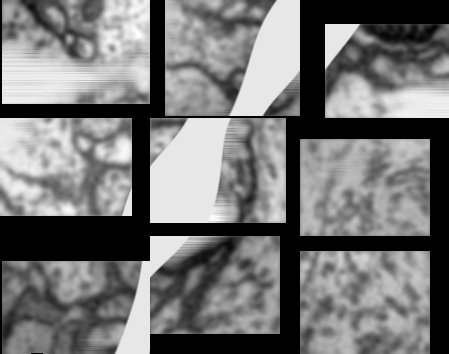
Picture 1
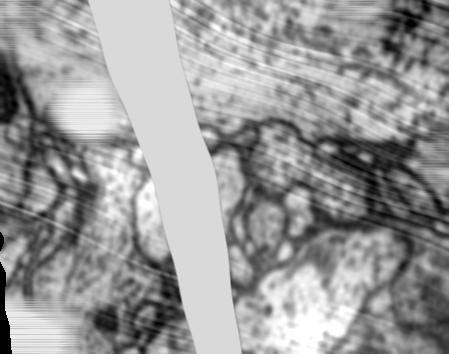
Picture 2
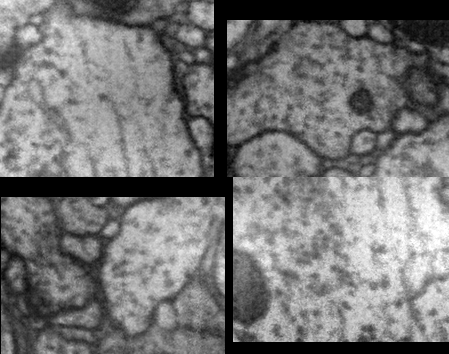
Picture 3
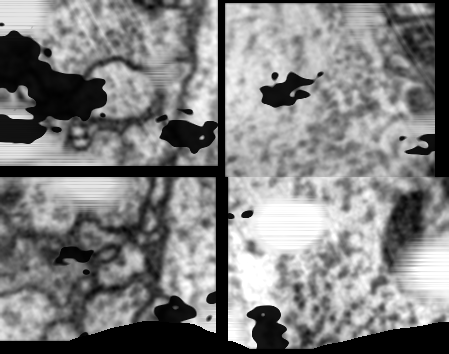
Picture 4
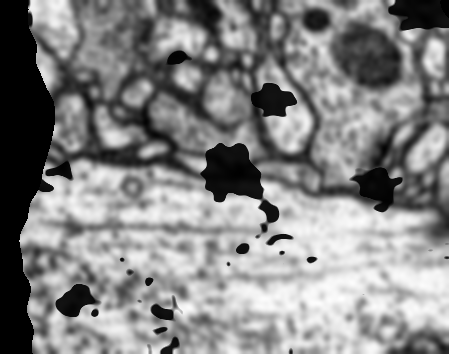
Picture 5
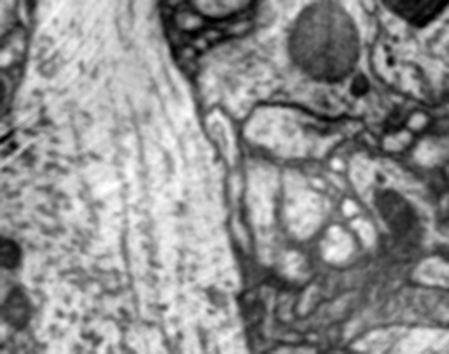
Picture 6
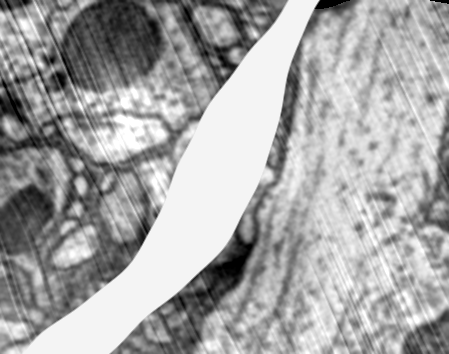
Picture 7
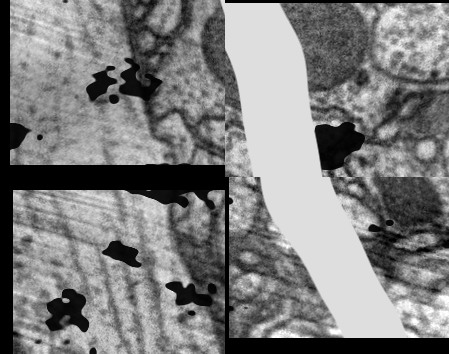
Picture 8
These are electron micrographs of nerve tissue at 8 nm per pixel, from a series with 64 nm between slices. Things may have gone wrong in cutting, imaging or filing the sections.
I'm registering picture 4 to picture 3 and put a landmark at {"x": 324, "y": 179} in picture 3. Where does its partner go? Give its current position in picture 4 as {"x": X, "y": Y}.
{"x": 303, "y": 139}

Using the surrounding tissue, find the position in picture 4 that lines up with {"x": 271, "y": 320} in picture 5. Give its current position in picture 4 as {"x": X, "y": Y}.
{"x": 318, "y": 121}

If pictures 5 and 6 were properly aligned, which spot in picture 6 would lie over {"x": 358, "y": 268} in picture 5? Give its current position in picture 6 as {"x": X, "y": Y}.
{"x": 112, "y": 82}

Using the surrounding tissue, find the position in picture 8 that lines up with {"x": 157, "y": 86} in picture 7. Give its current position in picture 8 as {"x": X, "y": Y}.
{"x": 209, "y": 85}

